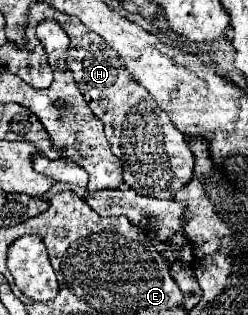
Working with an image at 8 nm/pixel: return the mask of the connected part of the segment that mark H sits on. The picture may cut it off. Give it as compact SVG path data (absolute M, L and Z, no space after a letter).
M78 31L66 33L70 37L68 67L88 107L104 123L112 153L122 161L126 185L140 195L174 199L178 189L186 187L194 177L196 157L188 141L184 141L184 135L168 121L168 115L162 113L156 101L152 101L150 93L120 69L120 59L102 37L98 37L98 43L84 45Z

